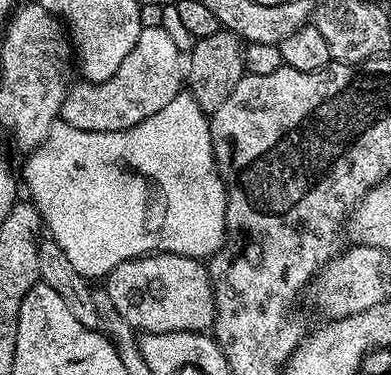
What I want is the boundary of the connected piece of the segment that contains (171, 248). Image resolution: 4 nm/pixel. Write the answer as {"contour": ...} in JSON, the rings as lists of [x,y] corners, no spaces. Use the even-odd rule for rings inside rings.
{"contour":[[[182,91],[175,95],[175,99],[171,99],[171,103],[167,103],[167,107],[163,107],[163,111],[155,111],[155,115],[151,115],[147,119],[143,119],[143,123],[139,123],[135,127],[130,129],[124,129],[123,131],[117,132],[81,132],[78,129],[71,127],[67,122],[60,119],[54,121],[53,126],[49,134],[45,136],[45,142],[42,145],[38,145],[36,149],[32,150],[28,154],[29,157],[25,161],[25,181],[23,177],[23,185],[29,188],[32,204],[37,206],[37,210],[41,212],[41,219],[44,228],[49,229],[48,236],[52,240],[56,241],[57,246],[63,251],[63,255],[67,255],[69,260],[68,265],[73,268],[73,272],[82,279],[90,279],[89,277],[98,277],[98,279],[104,279],[109,276],[109,272],[115,267],[119,267],[119,263],[123,263],[127,259],[132,257],[144,257],[147,253],[178,253],[184,257],[196,257],[198,259],[208,259],[225,244],[227,240],[227,234],[225,232],[225,185],[221,182],[221,175],[217,172],[217,160],[213,157],[213,144],[211,143],[211,131],[209,130],[209,117],[201,110],[199,103],[188,91]]]}

